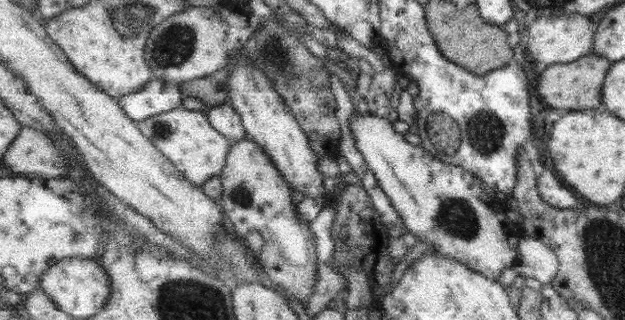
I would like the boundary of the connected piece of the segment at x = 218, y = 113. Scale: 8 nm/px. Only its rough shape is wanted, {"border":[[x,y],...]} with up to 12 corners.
{"border":[[233,104],[206,110],[213,127],[233,143],[249,138]]}

